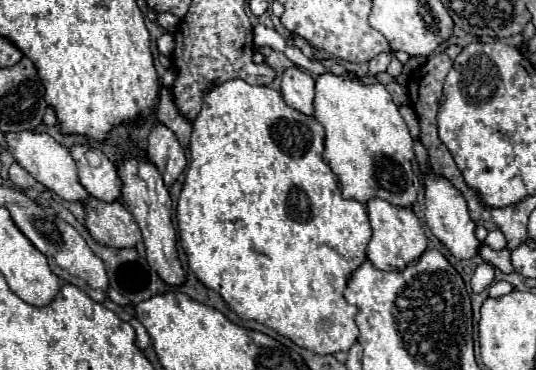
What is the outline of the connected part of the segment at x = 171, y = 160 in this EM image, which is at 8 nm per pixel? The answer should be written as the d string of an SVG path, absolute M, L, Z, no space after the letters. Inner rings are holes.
M156 123L150 129L148 157L160 169L166 185L172 185L186 167L184 147L178 143L176 135L164 123Z

